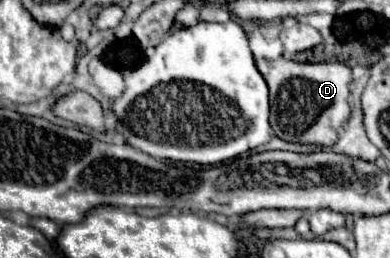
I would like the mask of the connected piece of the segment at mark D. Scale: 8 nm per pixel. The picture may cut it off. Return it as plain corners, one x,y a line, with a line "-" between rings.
284,56
276,60
256,58
256,66
270,88
270,124
276,136
288,142
332,146
350,116
350,68
340,62
294,62

